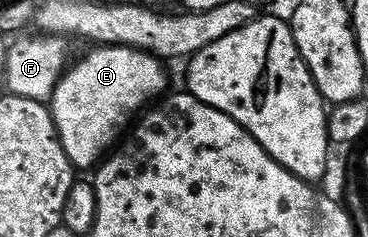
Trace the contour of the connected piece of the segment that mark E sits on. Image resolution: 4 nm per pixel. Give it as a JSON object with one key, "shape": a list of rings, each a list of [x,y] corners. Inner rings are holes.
{"shape":[[[96,45],[73,66],[64,69],[49,99],[49,109],[72,167],[94,167],[108,153],[107,145],[118,136],[119,129],[132,121],[131,114],[138,115],[154,94],[164,93],[167,74],[155,55],[131,46]]]}

